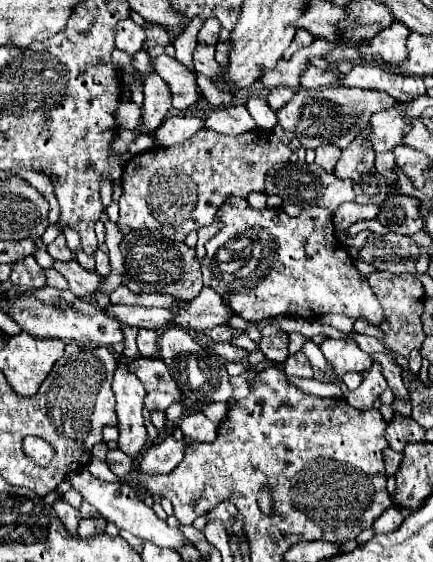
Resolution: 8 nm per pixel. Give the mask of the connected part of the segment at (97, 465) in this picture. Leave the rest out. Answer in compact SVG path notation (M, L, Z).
M92 458L92 462L88 464L88 470L90 470L96 478L102 478L102 480L108 480L108 482L120 482L120 478L118 478L116 474L112 474L110 468L108 468L102 460L98 460L98 458Z

